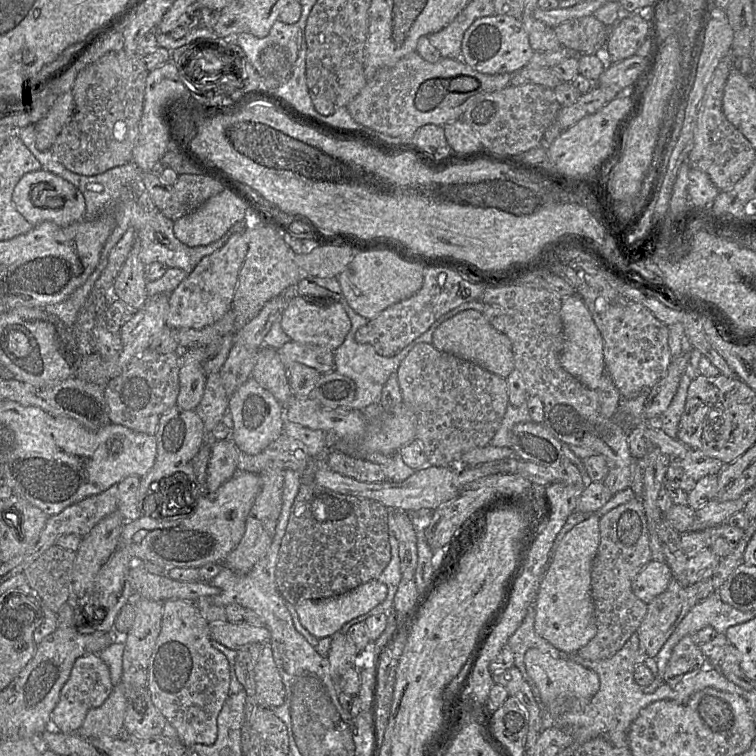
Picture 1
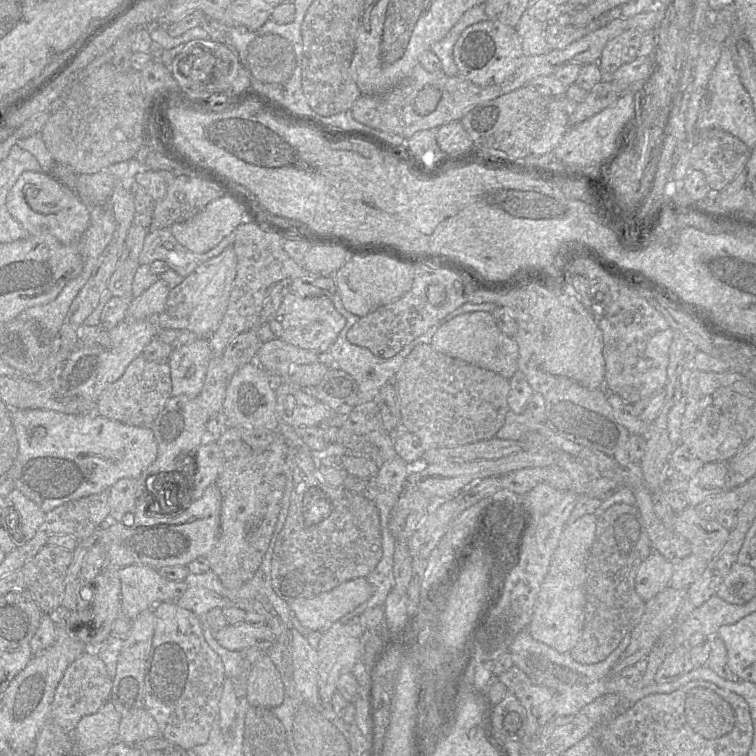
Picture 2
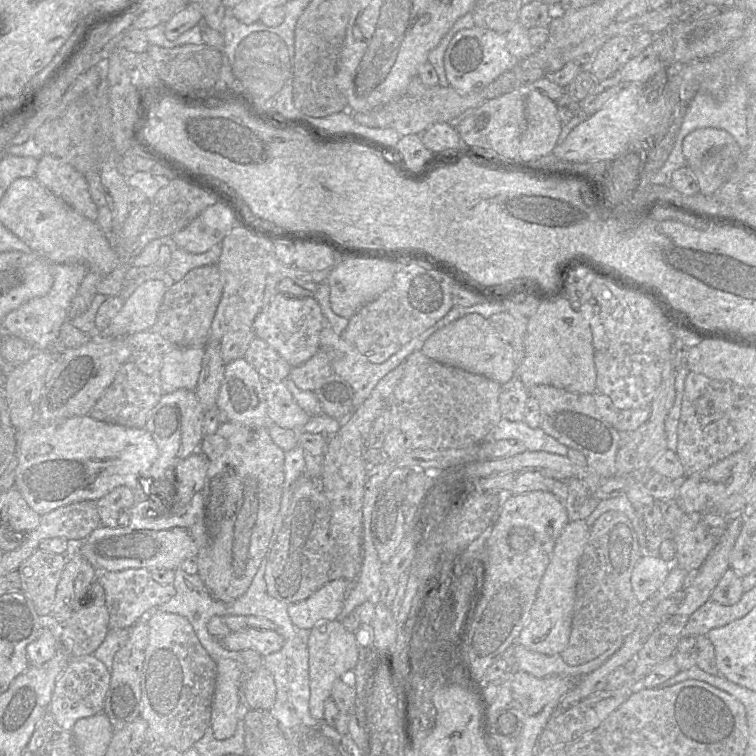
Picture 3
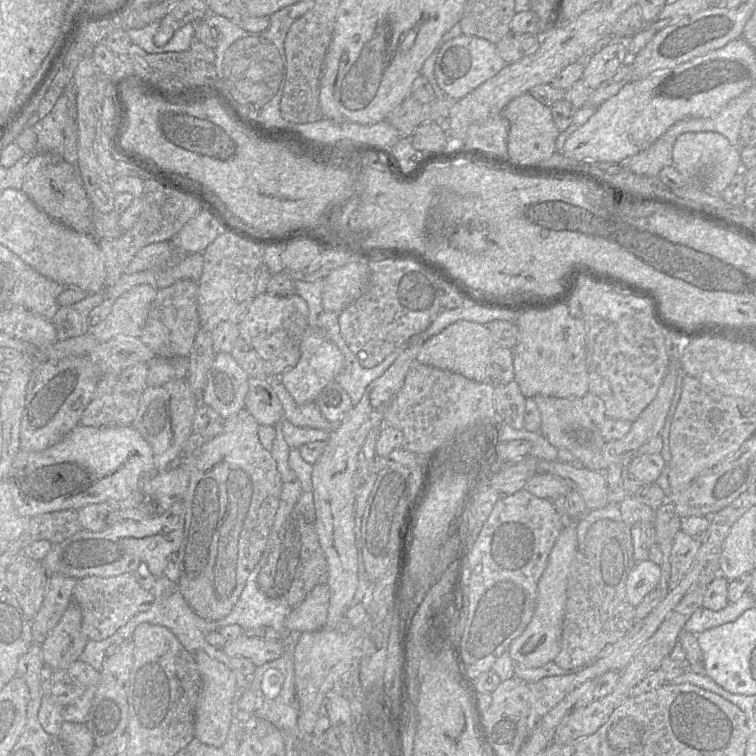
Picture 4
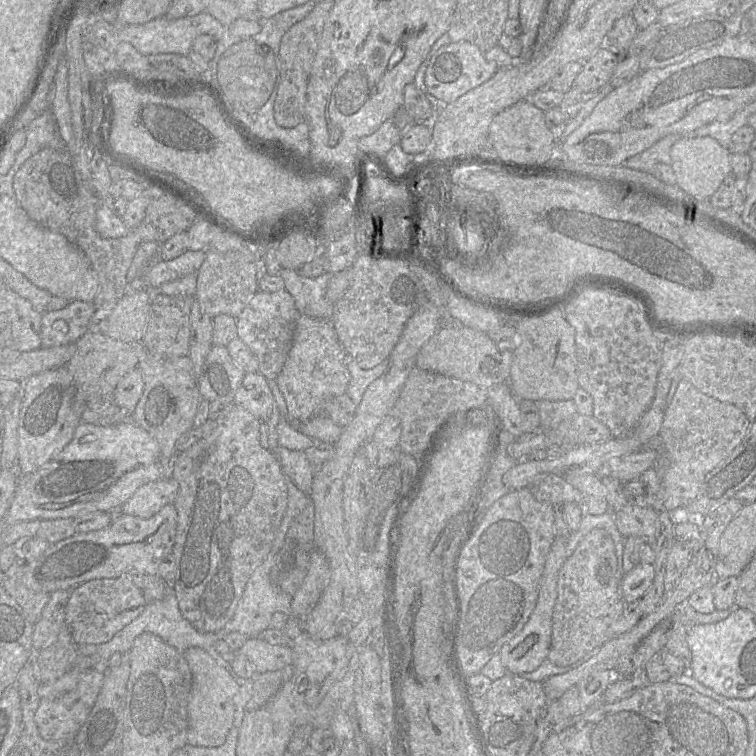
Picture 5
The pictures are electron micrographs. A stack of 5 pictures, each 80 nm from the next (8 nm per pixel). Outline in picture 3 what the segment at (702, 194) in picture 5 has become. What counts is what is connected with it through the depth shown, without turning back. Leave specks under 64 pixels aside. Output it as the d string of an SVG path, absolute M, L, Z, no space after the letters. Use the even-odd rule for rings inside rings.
M699 128L687 134L682 141L682 152L688 162L700 159L715 147L737 144L725 130L717 128Z

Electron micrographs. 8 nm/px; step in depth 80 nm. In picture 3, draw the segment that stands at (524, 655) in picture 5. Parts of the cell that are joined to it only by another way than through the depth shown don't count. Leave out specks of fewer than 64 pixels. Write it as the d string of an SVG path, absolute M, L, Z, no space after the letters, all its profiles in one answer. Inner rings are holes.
M577 520L569 521L557 538L550 562L540 581L529 621L517 639L526 649L545 655L560 654L566 649L571 634L579 562L589 535L590 527L586 521Z

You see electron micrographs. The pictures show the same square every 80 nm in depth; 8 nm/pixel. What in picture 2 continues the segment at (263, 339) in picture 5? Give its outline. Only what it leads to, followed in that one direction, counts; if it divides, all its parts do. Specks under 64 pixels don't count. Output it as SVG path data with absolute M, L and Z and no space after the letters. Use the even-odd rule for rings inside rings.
M287 290L279 309L267 324L277 339L302 349L326 353L345 327L346 320L328 297L300 297Z

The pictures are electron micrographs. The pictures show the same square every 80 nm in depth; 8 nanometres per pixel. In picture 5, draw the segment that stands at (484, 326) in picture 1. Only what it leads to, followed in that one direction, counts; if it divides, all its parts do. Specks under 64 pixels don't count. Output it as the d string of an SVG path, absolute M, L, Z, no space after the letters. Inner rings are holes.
M444 324L423 345L416 357L415 366L490 389L508 381L512 362L513 351L500 351L488 334L460 324Z

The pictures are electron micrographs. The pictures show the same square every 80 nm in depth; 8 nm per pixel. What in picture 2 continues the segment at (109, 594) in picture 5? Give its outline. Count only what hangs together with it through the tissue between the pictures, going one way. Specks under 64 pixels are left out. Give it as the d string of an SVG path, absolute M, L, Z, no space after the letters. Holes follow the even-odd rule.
M130 565L120 568L121 614L133 621L139 614L162 602L176 602L186 591L184 581L171 581L150 567Z

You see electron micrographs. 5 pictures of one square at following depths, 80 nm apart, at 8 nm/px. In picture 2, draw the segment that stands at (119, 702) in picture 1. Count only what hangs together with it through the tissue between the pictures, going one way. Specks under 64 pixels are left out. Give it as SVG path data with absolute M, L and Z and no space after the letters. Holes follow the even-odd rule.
M110 701L96 713L83 717L72 734L79 753L92 753L118 741L121 720Z

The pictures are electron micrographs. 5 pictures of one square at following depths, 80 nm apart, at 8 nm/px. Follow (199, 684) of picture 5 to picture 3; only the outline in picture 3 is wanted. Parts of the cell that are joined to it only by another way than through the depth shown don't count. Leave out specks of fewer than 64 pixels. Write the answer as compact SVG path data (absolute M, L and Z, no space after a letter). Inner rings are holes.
M220 659L216 664L210 728L215 739L226 740L234 735L238 721L240 664L232 659Z

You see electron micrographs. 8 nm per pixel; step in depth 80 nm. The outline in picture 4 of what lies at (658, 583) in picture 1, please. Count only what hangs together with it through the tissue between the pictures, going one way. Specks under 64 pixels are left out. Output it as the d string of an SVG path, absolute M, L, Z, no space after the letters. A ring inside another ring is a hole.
M650 560L637 562L626 580L629 603L634 607L639 605L644 597L657 587L660 578L661 566Z

